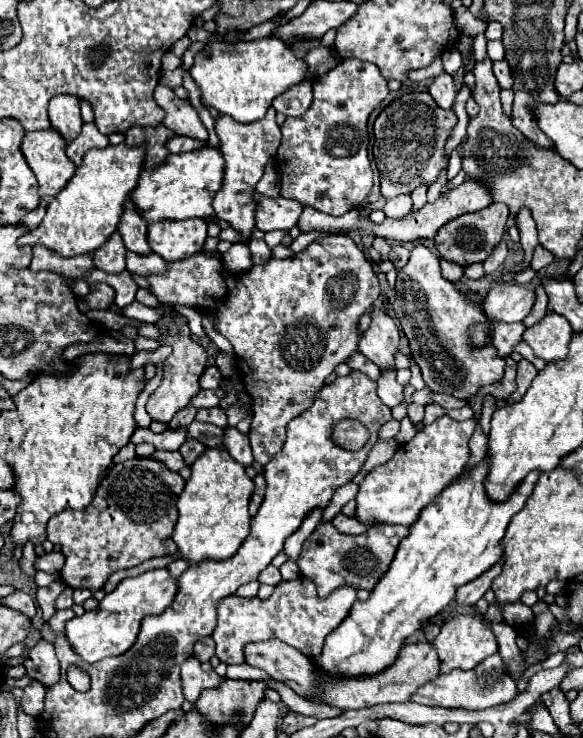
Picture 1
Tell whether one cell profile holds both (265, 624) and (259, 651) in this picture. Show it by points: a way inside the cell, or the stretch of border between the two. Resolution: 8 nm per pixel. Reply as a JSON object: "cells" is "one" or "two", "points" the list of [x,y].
{"cells":"two","points":[[245,663],[244,646],[246,644],[271,639],[281,640],[297,648],[304,656],[311,657]]}

